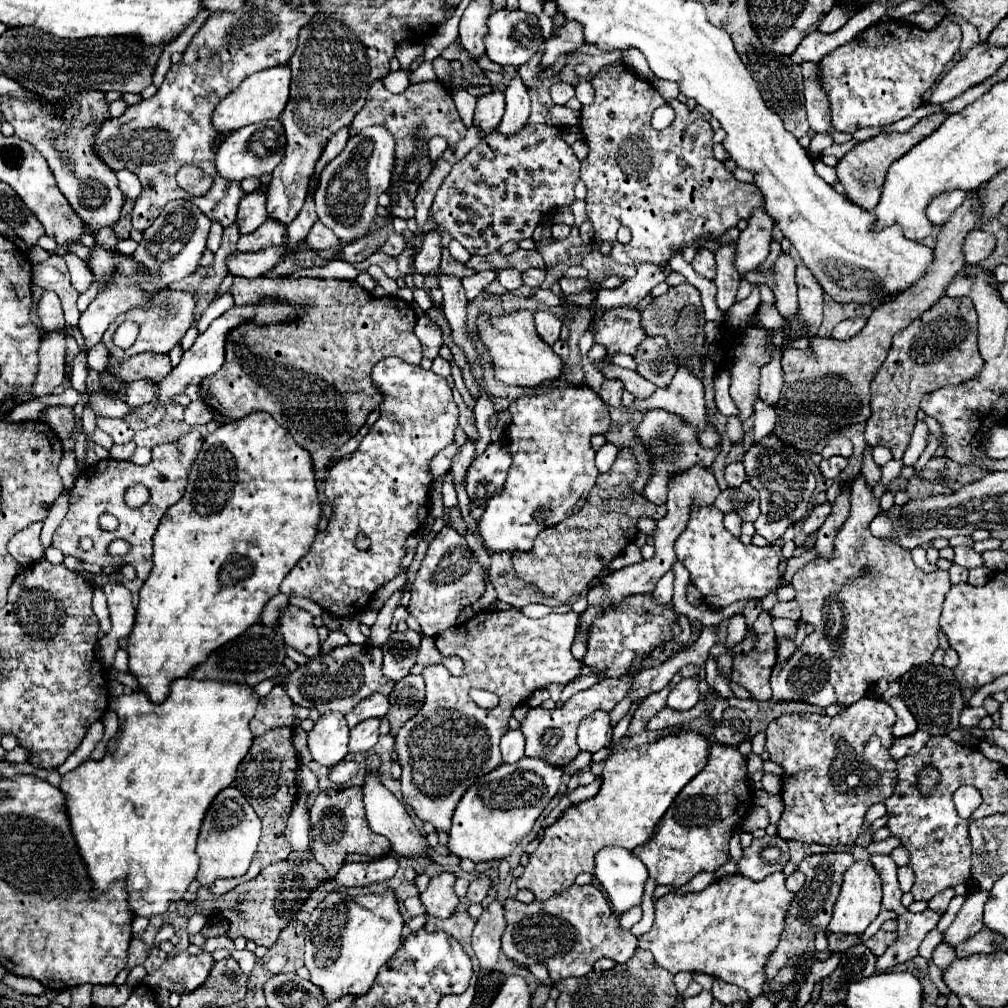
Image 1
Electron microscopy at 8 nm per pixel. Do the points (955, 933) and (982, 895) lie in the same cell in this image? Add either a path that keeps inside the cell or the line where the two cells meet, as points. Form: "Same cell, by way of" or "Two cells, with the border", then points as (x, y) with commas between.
Same cell, by way of (973, 915)

